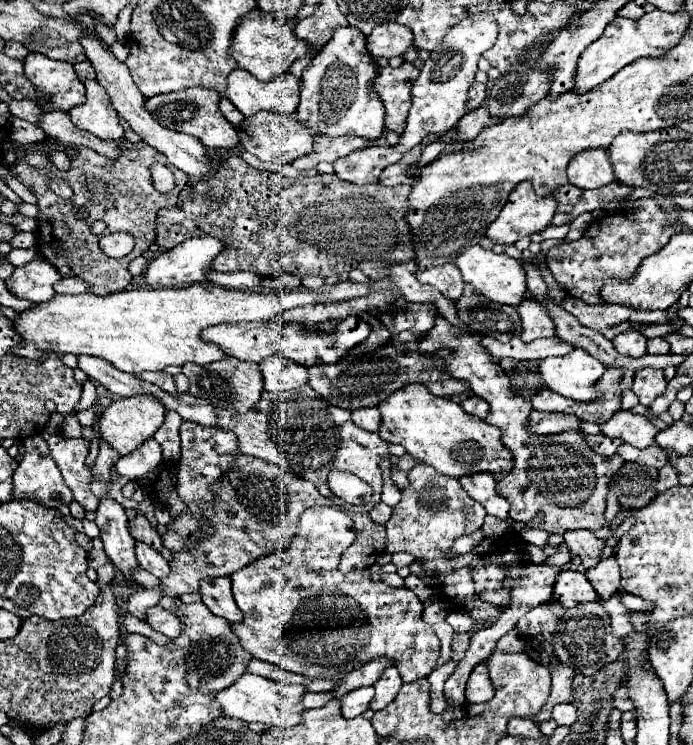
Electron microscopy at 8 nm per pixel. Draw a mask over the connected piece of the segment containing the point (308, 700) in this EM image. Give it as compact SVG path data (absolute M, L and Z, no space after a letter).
M308 691L304 695L302 703L304 703L306 709L314 709L314 707L324 707L330 699L334 699L330 693L312 693L312 691Z

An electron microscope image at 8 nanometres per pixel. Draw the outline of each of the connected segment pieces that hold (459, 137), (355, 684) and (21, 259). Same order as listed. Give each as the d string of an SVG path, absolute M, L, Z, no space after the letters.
M478 107L474 111L470 111L468 115L464 115L458 123L458 133L456 133L456 139L454 143L448 147L448 151L454 151L458 149L462 143L466 141L472 141L484 127L490 127L494 125L496 119L492 119L490 111L486 107Z
M380 657L380 659L374 659L374 661L366 663L366 665L362 665L362 667L356 669L356 671L350 671L350 673L340 681L340 685L332 691L332 695L336 695L338 699L342 699L342 697L344 697L348 691L352 691L352 689L358 689L358 687L364 687L364 685L374 685L374 683L378 681L378 677L384 673L384 669L390 667L390 665L394 665L392 659Z
M12 249L4 259L8 263L12 263L14 267L20 267L20 265L24 265L24 263L28 263L28 261L32 261L36 257L38 257L36 249Z

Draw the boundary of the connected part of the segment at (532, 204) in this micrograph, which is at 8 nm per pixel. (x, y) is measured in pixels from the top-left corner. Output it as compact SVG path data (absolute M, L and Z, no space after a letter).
M518 183L496 221L490 223L486 237L500 245L512 245L518 239L548 227L554 213L554 197L538 197L530 183Z

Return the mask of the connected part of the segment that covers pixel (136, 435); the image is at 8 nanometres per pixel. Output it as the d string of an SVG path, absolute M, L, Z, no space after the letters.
M136 395L128 399L114 401L104 409L104 413L98 417L98 427L100 427L100 437L104 443L108 443L112 449L116 449L120 455L132 453L140 443L150 439L154 431L162 425L164 421L164 405L160 399L154 395Z

